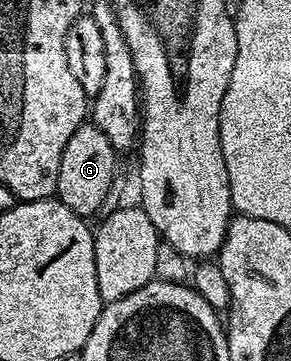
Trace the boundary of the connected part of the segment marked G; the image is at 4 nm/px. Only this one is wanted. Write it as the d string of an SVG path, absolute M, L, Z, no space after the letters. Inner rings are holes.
M85 122L73 130L73 138L65 142L65 150L61 154L61 170L57 170L55 196L78 216L91 218L94 212L102 213L103 203L115 184L115 156L117 149L109 142L109 138L101 134L94 122Z

